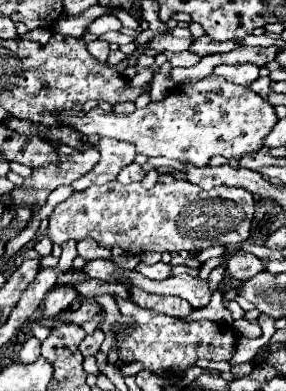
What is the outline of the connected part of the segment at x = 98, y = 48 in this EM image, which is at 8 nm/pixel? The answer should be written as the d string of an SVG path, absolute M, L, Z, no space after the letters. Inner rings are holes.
M96 40L87 44L88 51L100 62L106 62L110 47L106 41Z

